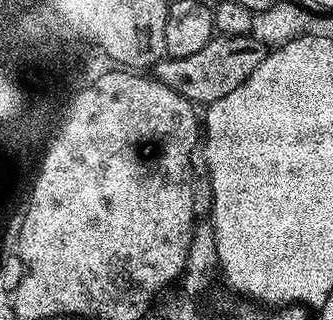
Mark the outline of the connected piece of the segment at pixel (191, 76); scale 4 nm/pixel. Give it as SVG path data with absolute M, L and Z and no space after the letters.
M216 34L213 35L210 42L206 42L206 46L202 46L202 50L198 50L198 54L190 54L186 58L178 58L177 60L171 58L159 60L154 66L154 76L155 79L168 86L170 90L182 94L193 104L207 106L218 102L218 98L226 98L226 94L230 94L230 90L242 86L242 82L246 82L246 78L250 78L250 74L254 74L256 67L264 61L265 55L265 46L251 34L247 36L222 36Z

